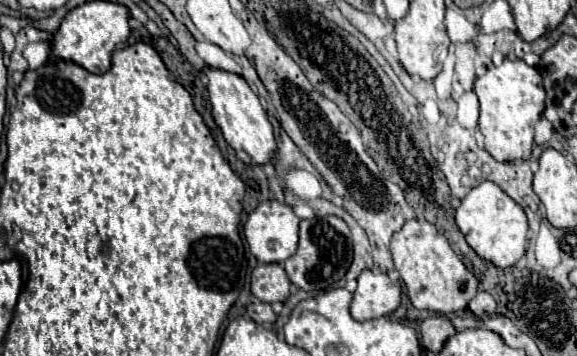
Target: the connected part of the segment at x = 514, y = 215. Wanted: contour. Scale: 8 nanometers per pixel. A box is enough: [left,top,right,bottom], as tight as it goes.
[455,181,527,269]

